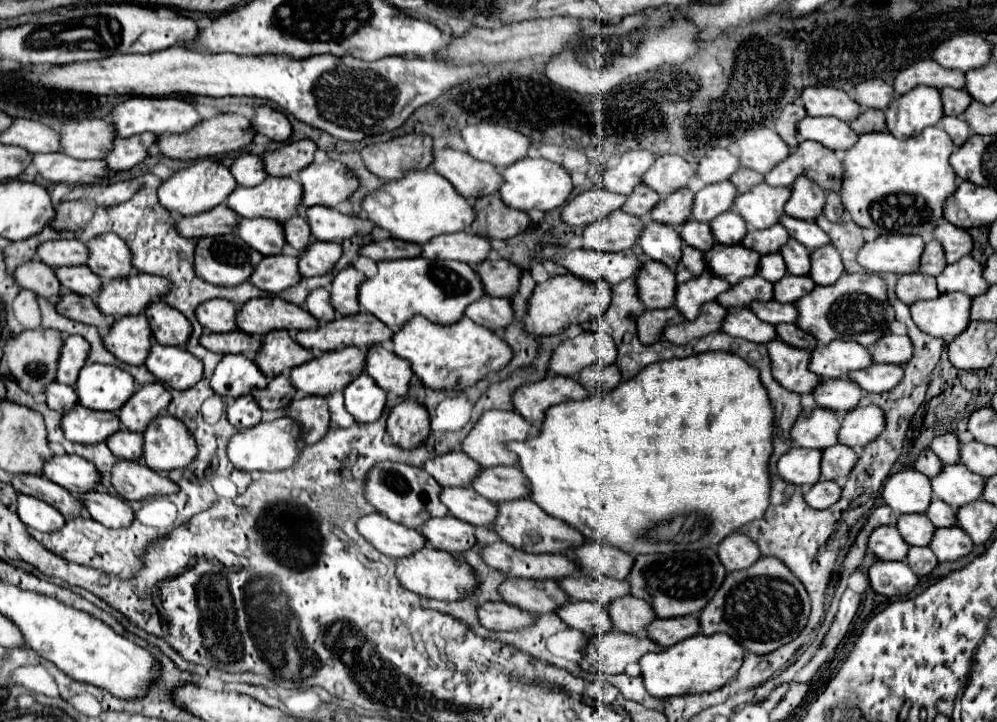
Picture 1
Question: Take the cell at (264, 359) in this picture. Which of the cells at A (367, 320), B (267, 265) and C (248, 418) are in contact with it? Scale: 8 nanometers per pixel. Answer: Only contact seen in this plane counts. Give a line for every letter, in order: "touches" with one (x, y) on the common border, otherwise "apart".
A: touches (305, 346)
B: apart
C: apart

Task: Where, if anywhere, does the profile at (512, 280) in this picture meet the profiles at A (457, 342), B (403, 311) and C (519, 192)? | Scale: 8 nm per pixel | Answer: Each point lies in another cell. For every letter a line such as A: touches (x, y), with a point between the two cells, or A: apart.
A: apart
B: touches (480, 280)
C: apart

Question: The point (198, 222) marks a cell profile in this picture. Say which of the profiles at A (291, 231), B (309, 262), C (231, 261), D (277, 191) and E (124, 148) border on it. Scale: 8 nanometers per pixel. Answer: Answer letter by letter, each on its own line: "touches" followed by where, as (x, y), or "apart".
A: apart
B: apart
C: touches (216, 235)
D: touches (233, 210)
E: apart

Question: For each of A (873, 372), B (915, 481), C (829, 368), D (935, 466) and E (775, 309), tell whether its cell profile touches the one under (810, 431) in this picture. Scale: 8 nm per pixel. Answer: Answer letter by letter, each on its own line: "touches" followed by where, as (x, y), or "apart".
A: apart
B: apart
C: apart
D: apart
E: apart

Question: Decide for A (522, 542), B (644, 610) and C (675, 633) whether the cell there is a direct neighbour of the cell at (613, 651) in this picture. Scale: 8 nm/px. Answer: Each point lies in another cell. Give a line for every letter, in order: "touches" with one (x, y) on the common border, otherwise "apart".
A: apart
B: touches (628, 633)
C: touches (654, 641)

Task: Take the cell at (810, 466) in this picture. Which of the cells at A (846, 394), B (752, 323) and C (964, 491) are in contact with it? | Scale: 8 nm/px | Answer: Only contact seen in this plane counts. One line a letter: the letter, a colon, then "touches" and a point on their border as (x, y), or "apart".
A: apart
B: apart
C: apart

